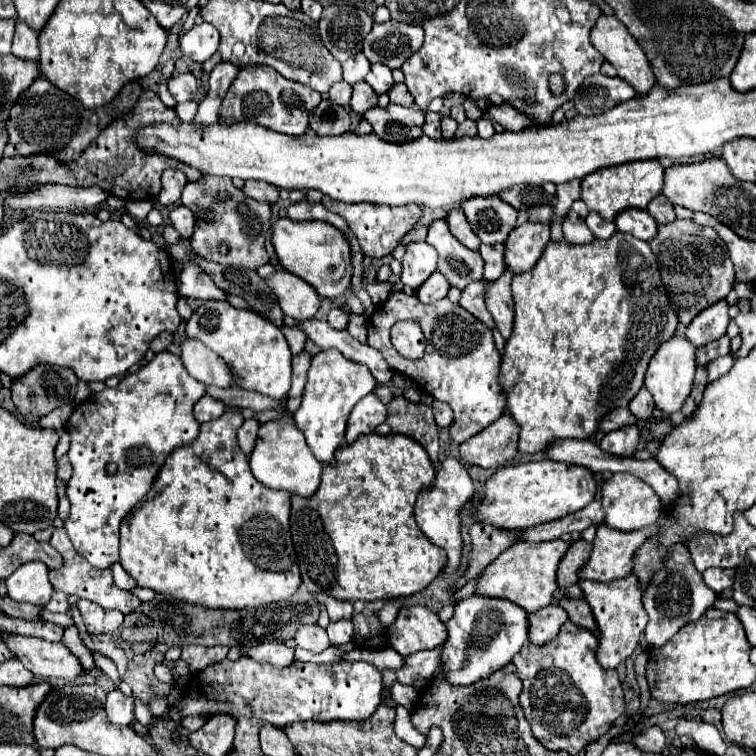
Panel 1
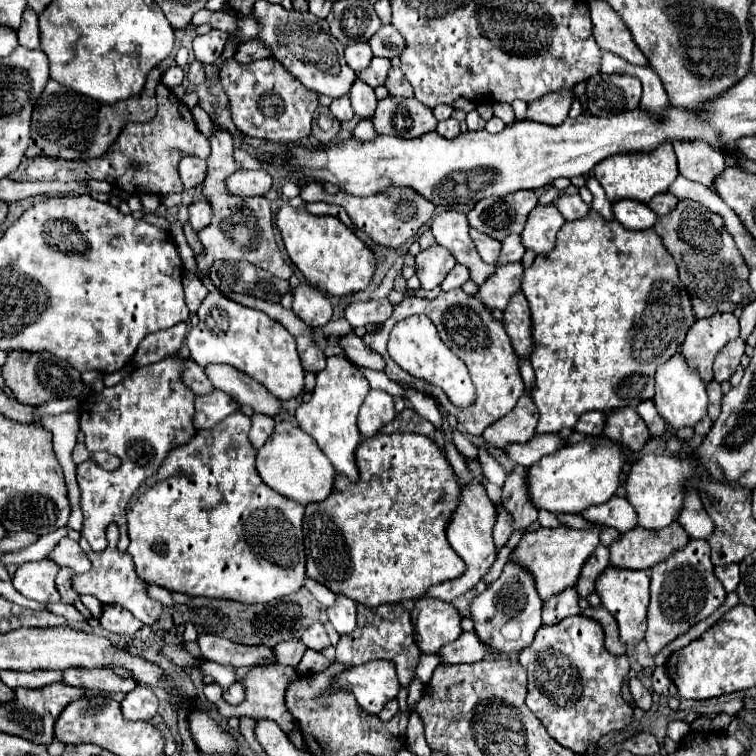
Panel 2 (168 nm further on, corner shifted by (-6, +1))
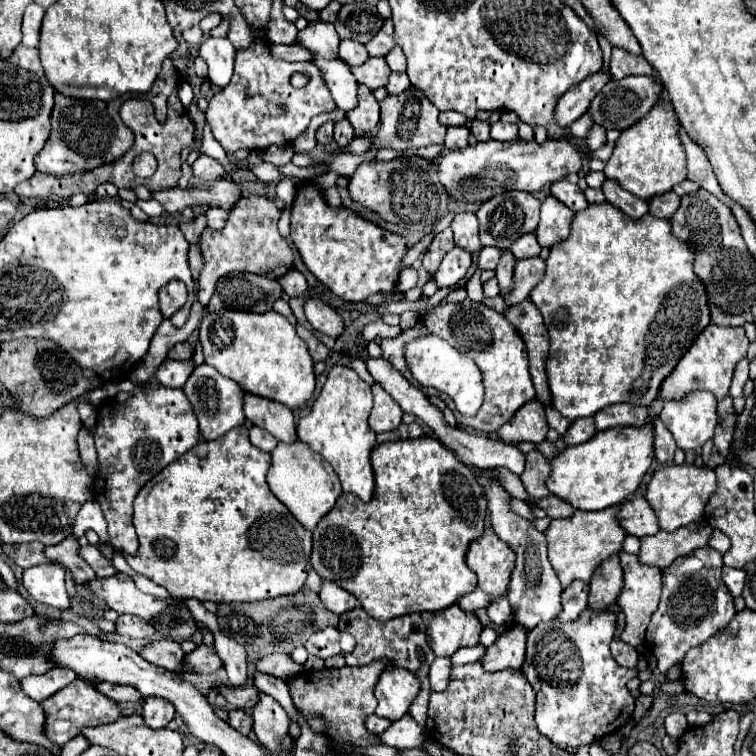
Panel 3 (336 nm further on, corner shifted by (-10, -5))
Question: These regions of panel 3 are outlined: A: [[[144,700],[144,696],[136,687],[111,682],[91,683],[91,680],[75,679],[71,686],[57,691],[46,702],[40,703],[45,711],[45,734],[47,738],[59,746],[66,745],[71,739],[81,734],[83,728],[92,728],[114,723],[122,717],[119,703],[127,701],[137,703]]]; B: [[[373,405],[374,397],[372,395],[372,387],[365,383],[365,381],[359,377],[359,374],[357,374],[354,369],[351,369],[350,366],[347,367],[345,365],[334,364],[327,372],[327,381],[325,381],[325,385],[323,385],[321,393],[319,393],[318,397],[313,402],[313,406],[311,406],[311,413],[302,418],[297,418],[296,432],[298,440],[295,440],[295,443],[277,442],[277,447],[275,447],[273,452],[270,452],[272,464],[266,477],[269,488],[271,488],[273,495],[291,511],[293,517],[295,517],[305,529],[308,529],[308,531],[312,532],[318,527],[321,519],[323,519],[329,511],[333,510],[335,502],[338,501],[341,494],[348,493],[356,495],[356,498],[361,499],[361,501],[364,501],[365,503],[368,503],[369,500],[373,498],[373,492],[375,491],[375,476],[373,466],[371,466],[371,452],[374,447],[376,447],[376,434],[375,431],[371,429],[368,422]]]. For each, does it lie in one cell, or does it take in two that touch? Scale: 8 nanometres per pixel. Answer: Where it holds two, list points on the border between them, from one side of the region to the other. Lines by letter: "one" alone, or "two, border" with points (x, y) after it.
A: two, border (96, 684), (95, 686), (101, 692), (112, 698), (117, 704)
B: two, border (297, 441), (304, 442), (311, 450), (320, 454), (328, 462), (338, 477), (343, 492)

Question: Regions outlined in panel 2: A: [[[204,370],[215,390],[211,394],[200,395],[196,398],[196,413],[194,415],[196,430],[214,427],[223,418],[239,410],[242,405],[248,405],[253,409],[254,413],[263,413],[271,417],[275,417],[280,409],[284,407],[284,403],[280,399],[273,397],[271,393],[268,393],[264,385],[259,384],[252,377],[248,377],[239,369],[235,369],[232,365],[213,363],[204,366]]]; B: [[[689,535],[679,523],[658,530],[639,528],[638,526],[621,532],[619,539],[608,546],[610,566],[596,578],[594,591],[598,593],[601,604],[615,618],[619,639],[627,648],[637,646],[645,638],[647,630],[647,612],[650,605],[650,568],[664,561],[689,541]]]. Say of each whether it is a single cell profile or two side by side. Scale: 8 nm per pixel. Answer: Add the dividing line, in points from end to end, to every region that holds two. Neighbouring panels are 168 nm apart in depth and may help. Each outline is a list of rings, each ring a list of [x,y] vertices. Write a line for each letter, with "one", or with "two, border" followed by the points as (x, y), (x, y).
A: two, border (215, 388), (226, 392), (240, 405)
B: two, border (610, 567), (635, 570), (649, 569)

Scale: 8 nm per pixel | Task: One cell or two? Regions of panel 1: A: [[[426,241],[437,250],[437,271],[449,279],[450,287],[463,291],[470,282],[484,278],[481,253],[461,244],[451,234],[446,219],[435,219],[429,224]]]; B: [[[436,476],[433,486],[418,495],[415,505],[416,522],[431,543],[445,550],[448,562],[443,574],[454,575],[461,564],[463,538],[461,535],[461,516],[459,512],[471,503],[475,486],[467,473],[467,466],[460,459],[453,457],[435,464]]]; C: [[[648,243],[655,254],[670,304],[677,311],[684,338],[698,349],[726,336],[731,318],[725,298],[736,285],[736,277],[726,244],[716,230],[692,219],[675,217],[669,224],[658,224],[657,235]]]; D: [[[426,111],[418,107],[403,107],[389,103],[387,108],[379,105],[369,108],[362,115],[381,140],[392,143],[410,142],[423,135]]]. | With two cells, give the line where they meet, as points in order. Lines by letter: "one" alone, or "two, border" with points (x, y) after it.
A: one
B: one
C: two, border (724, 299), (703, 309), (682, 328)
D: one

